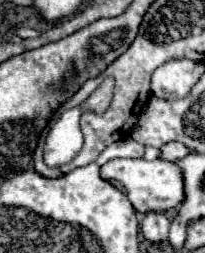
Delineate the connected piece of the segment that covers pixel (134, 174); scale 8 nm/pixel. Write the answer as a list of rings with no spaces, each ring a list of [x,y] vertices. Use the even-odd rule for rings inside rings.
[[[113,158],[101,166],[101,178],[115,182],[123,188],[129,202],[137,212],[165,212],[177,208],[183,200],[183,176],[173,162],[165,160],[131,160],[131,158]]]

